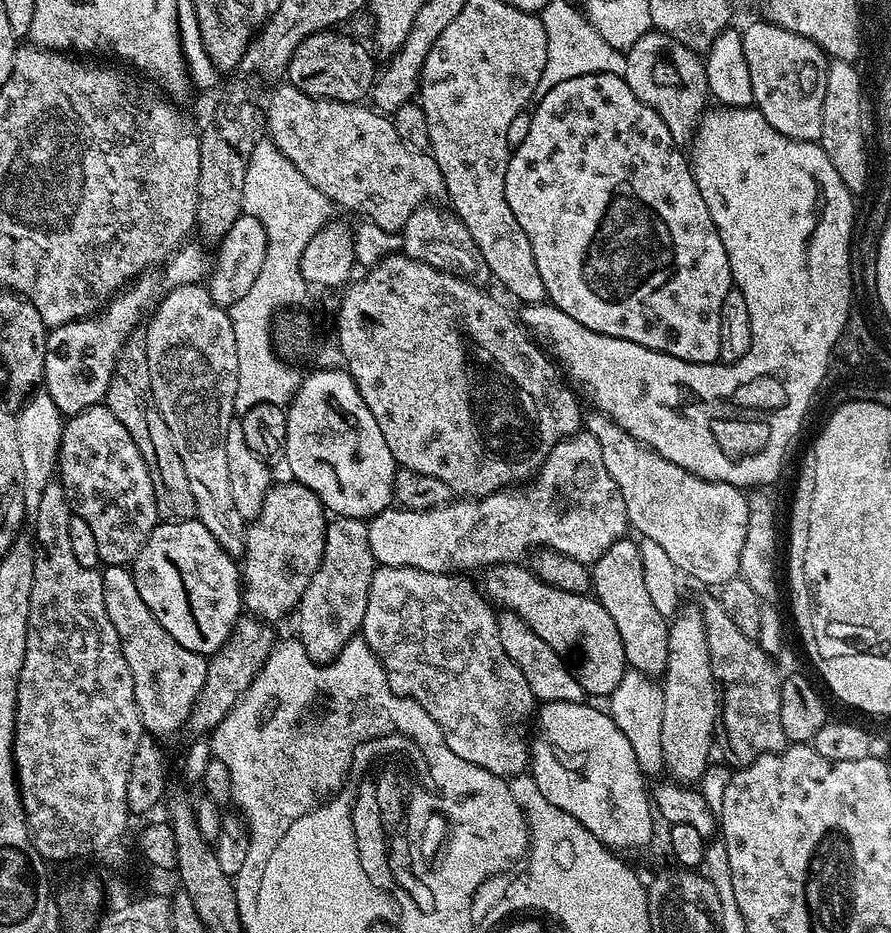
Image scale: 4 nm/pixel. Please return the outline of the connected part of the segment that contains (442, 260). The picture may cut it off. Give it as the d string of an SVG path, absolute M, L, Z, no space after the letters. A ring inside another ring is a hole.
M425 204L407 219L406 226L400 231L401 251L411 260L441 268L452 276L462 277L479 285L480 280L489 281L492 277L478 244L474 242L465 224L449 211L442 211L438 206Z

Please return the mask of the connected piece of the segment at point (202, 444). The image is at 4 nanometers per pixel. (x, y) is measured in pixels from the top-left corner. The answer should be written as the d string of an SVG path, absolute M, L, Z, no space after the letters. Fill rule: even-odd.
M198 283L165 291L147 324L148 333L144 336L142 351L150 370L152 396L170 430L170 438L174 438L186 478L190 478L190 491L196 503L195 519L200 520L210 534L214 534L214 542L218 542L228 556L243 557L246 522L238 514L238 506L234 506L234 494L230 494L230 469L226 466L228 427L237 415L238 346L234 346L232 319L210 298L207 287Z

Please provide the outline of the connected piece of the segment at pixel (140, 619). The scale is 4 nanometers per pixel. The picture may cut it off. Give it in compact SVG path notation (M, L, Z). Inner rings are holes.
M107 565L102 575L106 614L110 614L114 630L118 630L122 654L134 678L134 698L140 721L144 724L145 733L156 738L168 736L187 725L194 702L206 682L208 660L170 638L162 622L150 614L150 606L142 602L142 594L138 594L138 586L125 565Z

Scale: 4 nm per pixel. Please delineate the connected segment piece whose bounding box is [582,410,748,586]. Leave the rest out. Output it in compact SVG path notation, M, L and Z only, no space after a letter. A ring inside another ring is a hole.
M589 411L582 420L583 427L594 438L598 438L598 446L602 446L602 462L606 462L606 470L610 470L610 478L618 486L622 498L626 502L628 522L633 529L641 533L643 539L658 542L670 562L679 568L685 577L693 576L704 584L719 586L732 579L740 571L740 555L742 542L746 542L746 526L748 525L748 496L733 484L719 484L716 480L704 480L679 468L674 462L662 458L651 448L639 444L626 430L622 430L604 412Z

